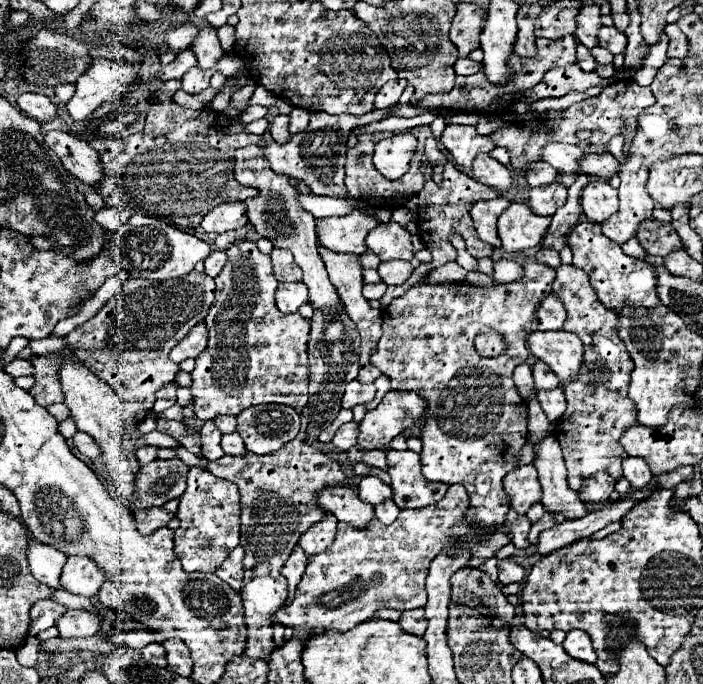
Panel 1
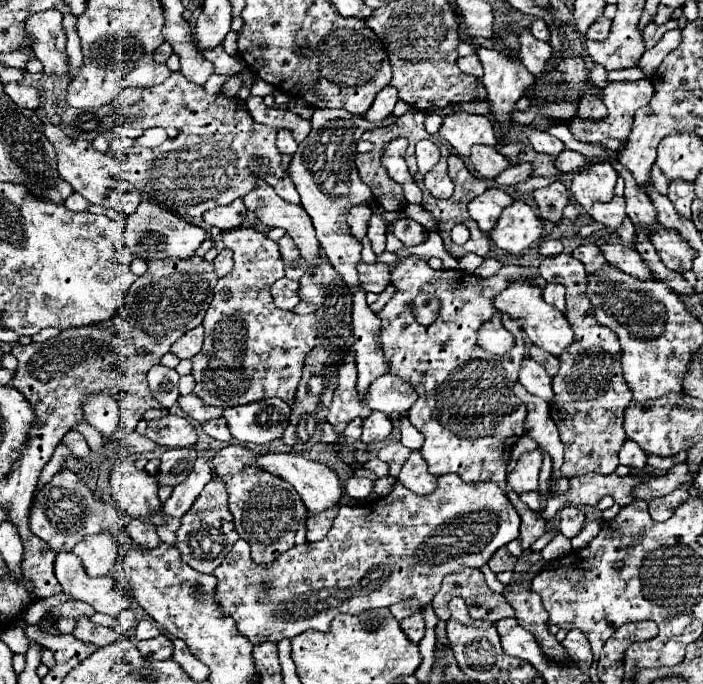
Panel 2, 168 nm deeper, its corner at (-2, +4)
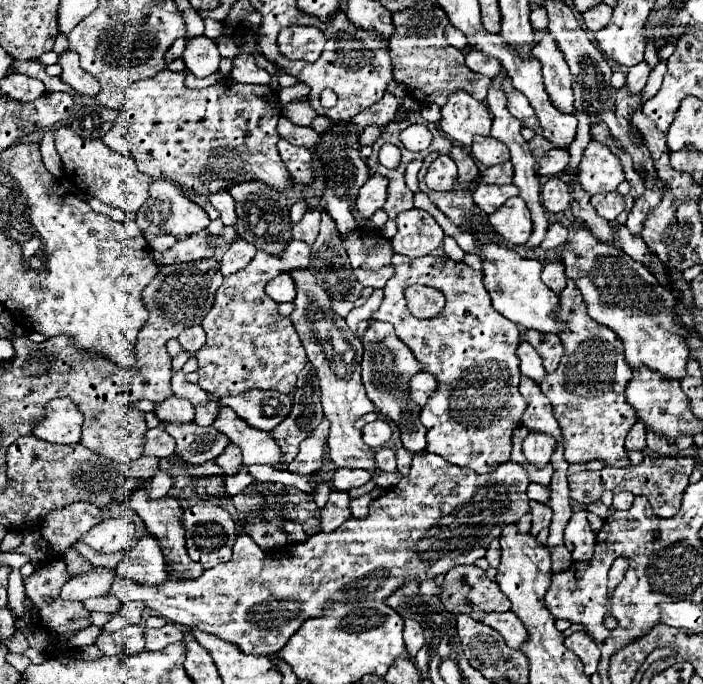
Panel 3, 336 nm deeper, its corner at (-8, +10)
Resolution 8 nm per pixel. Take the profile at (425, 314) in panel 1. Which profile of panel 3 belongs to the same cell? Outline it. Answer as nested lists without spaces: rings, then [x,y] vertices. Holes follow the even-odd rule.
[[[403,254],[393,256],[393,268],[395,274],[393,278],[389,278],[387,286],[383,288],[385,300],[381,308],[373,314],[373,318],[391,322],[395,326],[399,340],[407,344],[411,352],[415,352],[415,358],[421,362],[423,370],[433,374],[439,382],[435,394],[431,394],[427,404],[421,408],[421,424],[427,428],[425,450],[439,454],[447,462],[465,466],[477,474],[493,472],[499,464],[509,460],[513,430],[521,424],[521,416],[527,410],[527,402],[519,394],[521,374],[519,374],[519,356],[515,354],[521,342],[521,332],[517,324],[511,324],[491,306],[491,298],[485,290],[481,270],[473,270],[465,262],[455,262],[447,256],[407,258]],[[413,282],[433,286],[445,294],[447,304],[443,314],[431,320],[413,318],[405,300],[405,288],[411,286]]]

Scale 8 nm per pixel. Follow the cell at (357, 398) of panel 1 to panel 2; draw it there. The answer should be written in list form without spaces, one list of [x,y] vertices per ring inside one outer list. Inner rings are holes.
[[[385,374],[377,378],[369,386],[369,396],[365,396],[361,402],[373,410],[381,410],[385,414],[405,414],[411,410],[411,406],[417,400],[417,392],[409,380],[403,380],[399,376]]]

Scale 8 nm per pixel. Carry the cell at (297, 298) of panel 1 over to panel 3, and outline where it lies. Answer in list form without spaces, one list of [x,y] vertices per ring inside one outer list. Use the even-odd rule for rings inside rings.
[[[281,274],[277,278],[273,278],[269,284],[267,284],[267,294],[275,300],[275,302],[293,302],[295,300],[295,282],[289,274]]]

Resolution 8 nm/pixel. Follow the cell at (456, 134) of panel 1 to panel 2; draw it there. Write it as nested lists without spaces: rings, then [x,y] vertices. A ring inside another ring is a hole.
[[[457,110],[449,116],[443,116],[443,126],[439,134],[461,154],[469,156],[473,144],[497,146],[497,134],[487,116],[469,114],[465,110]]]

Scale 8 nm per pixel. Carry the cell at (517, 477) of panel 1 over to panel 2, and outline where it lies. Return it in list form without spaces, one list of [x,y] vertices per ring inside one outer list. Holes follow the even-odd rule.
[[[531,450],[521,454],[521,458],[517,460],[513,472],[509,474],[507,482],[511,484],[511,488],[515,492],[527,492],[527,490],[537,490],[537,478],[539,478],[539,470],[541,470],[541,450]]]

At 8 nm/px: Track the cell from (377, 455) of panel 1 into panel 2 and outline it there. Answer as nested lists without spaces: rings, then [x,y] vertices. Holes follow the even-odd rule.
[[[391,442],[391,444],[387,444],[383,450],[379,450],[379,458],[389,464],[389,468],[391,468],[389,474],[391,474],[393,478],[399,476],[399,470],[401,470],[401,466],[407,462],[409,454],[411,454],[411,450],[405,448],[401,442]]]

